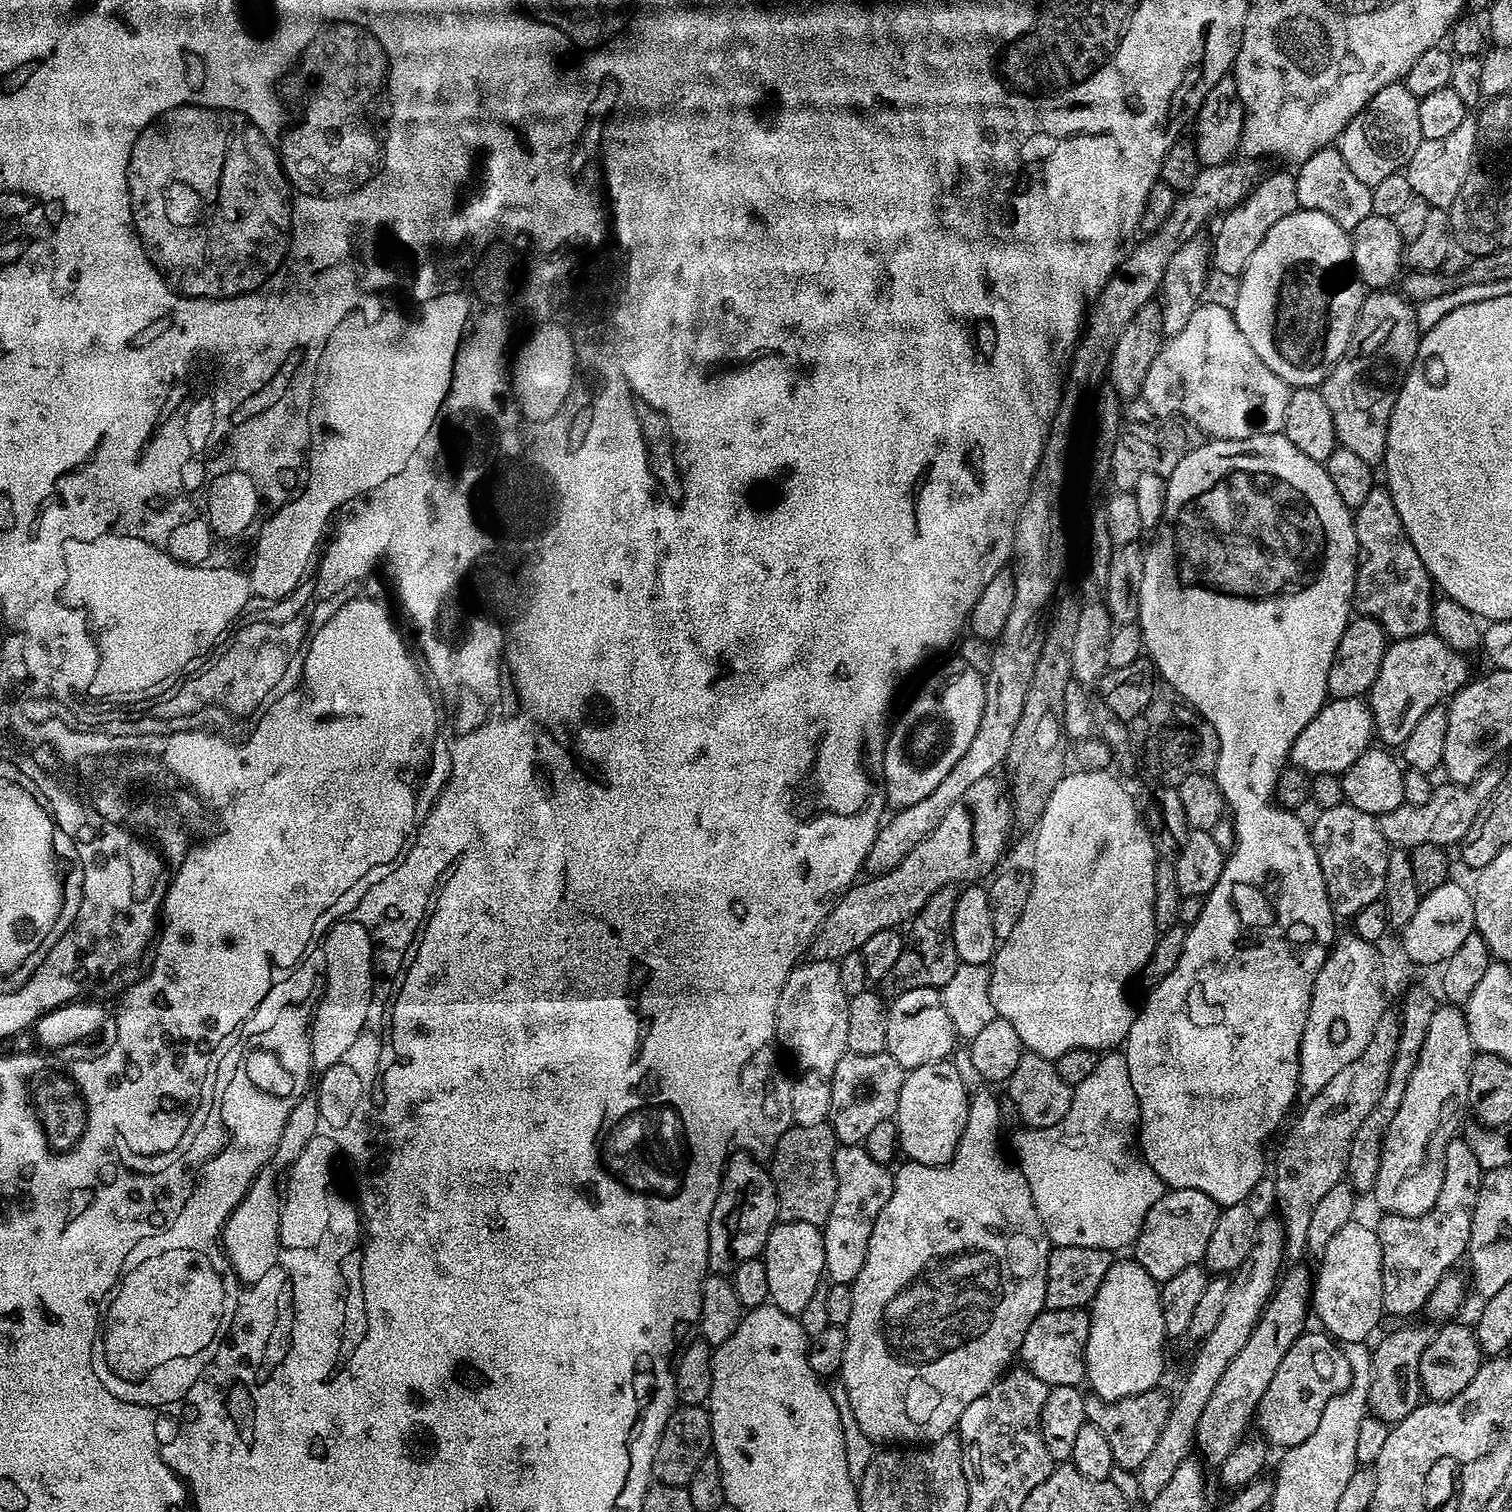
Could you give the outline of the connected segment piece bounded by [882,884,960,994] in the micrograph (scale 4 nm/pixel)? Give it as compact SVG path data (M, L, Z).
M953 885L942 886L937 892L930 894L926 906L922 906L922 910L911 921L912 936L910 932L910 940L911 943L913 940L914 943L920 944L920 952L916 948L909 947L900 955L898 962L894 962L894 970L890 970L890 974L882 981L883 987L888 987L892 994L899 994L906 990L918 990L919 988L939 988L942 990L954 978L956 967L960 964L958 954L954 950L954 934L952 933L957 895L957 889Z

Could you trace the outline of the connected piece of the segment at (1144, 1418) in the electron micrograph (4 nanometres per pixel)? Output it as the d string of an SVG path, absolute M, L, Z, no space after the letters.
M1157 1386L1121 1400L1103 1400L1091 1394L1085 1395L1086 1421L1102 1430L1117 1468L1139 1470L1146 1458L1150 1458L1150 1450L1154 1450L1154 1442L1158 1442L1158 1434L1162 1434L1172 1409L1173 1397L1167 1396L1162 1389Z

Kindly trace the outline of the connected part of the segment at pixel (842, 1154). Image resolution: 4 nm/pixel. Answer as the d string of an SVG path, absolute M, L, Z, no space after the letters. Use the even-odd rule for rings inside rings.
M863 1146L837 1147L834 1170L838 1178L834 1210L830 1210L830 1218L822 1226L824 1271L832 1284L851 1286L866 1262L874 1222L878 1214L882 1214L882 1206L886 1206L892 1197L893 1173L885 1165L874 1162Z

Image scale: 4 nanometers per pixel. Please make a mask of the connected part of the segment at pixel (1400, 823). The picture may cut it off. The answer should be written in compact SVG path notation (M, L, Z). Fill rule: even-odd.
M1485 770L1477 780L1465 786L1444 782L1432 793L1430 802L1415 808L1413 804L1400 804L1398 810L1387 812L1379 817L1380 829L1392 848L1411 850L1427 844L1441 846L1459 845L1464 835L1470 830L1474 818L1484 809L1484 803L1492 796L1492 791L1500 784L1501 773L1499 771Z

